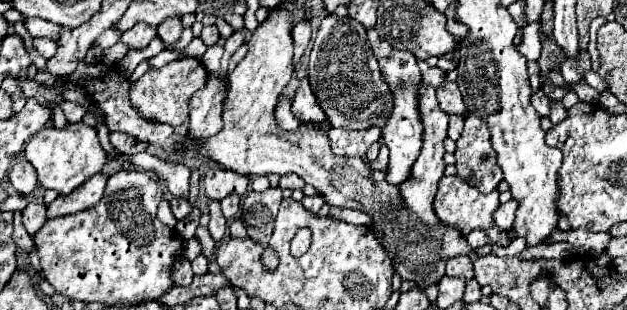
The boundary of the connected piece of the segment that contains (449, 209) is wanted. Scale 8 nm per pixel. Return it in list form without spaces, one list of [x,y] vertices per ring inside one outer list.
[[[459,175],[443,177],[433,205],[435,215],[443,223],[459,227],[463,235],[475,229],[487,231],[493,227],[491,215],[499,207],[499,191],[483,195],[465,183]]]

